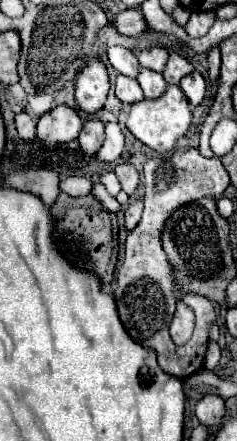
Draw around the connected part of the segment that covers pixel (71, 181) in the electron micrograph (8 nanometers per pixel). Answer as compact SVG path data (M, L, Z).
M70 176L60 182L60 190L70 196L86 196L92 190L92 182L84 176Z

